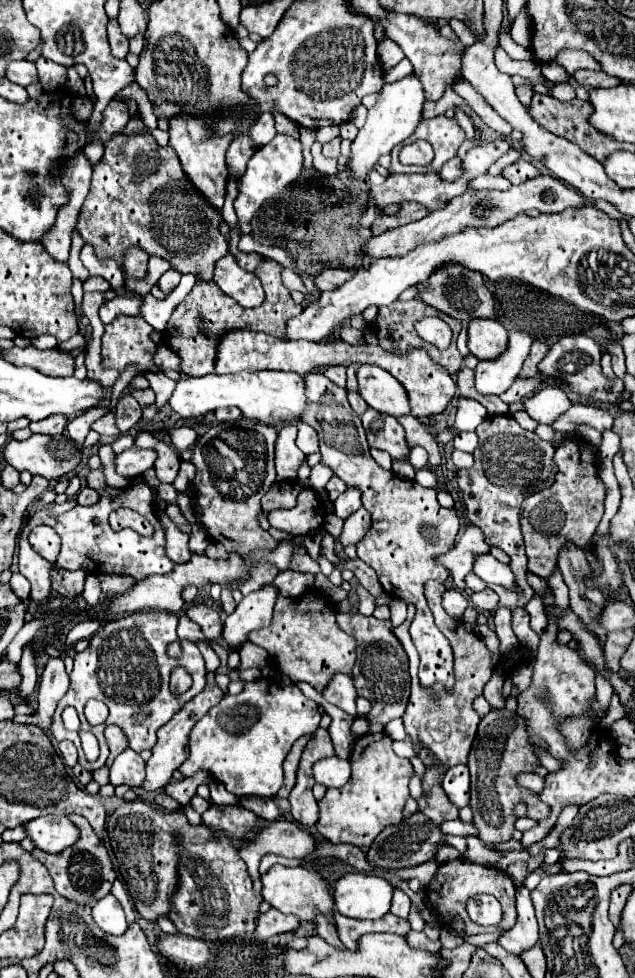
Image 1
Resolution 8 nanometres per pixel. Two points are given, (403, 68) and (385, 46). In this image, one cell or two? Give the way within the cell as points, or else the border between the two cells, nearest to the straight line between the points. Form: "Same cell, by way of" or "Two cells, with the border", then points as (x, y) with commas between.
Two cells, with the border (384, 72), (398, 65), (398, 63), (400, 63), (400, 61), (402, 61), (402, 59), (405, 58)

